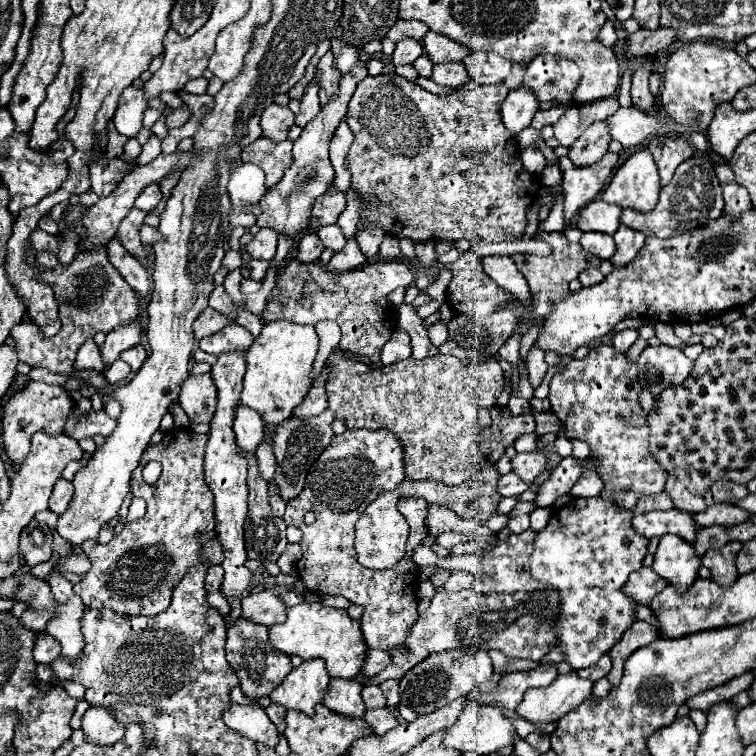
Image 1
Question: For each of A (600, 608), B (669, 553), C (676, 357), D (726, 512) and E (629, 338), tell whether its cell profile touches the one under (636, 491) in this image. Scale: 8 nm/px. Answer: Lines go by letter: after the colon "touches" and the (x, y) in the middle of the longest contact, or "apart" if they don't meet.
A: touches (615, 503)
B: apart
C: touches (638, 375)
D: apart
E: touches (617, 350)

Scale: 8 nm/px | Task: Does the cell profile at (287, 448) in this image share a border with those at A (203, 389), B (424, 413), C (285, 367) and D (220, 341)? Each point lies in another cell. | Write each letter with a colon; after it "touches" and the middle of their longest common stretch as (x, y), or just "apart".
A: apart
B: touches (332, 411)
C: touches (283, 420)
D: apart

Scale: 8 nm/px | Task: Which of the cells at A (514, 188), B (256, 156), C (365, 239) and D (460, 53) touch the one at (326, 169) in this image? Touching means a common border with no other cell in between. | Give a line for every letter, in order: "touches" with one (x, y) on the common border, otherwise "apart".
A: touches (353, 94)
B: touches (286, 167)
C: apart
D: apart

